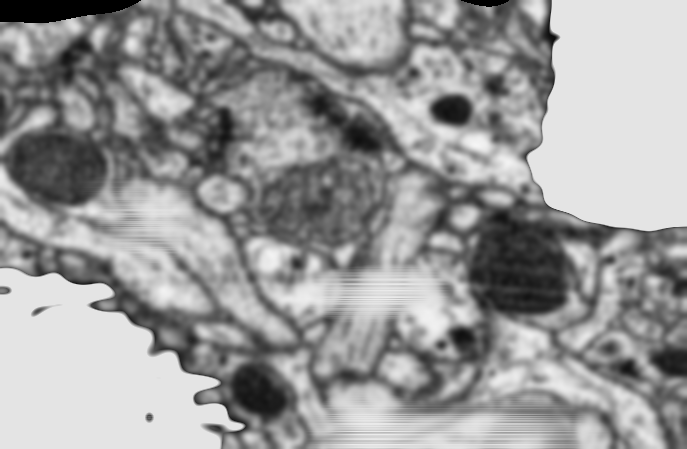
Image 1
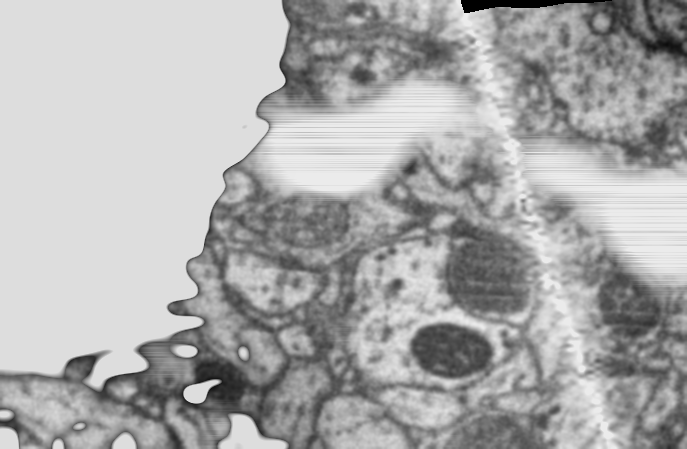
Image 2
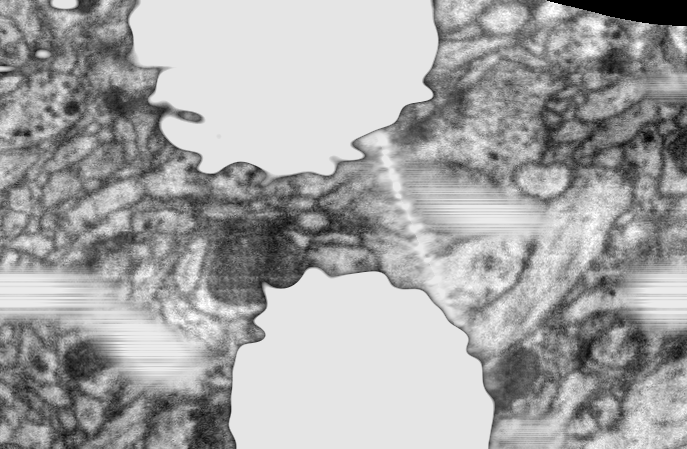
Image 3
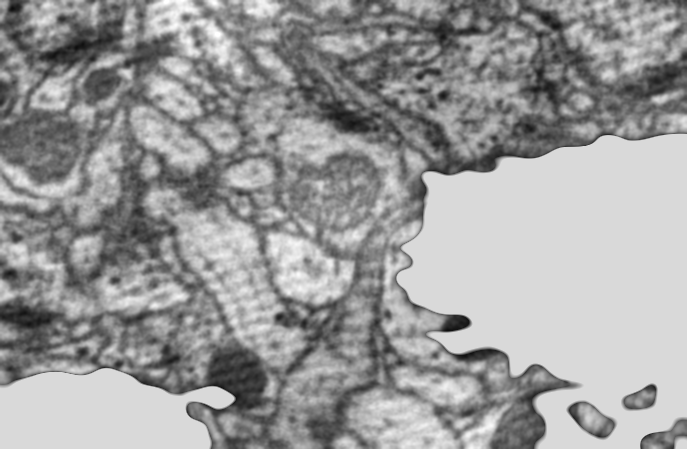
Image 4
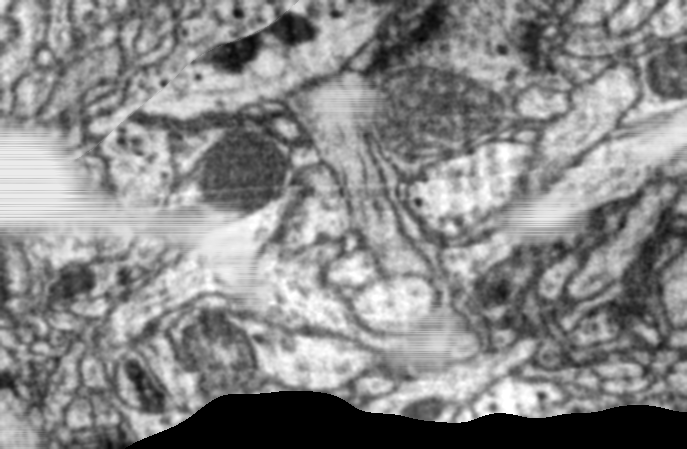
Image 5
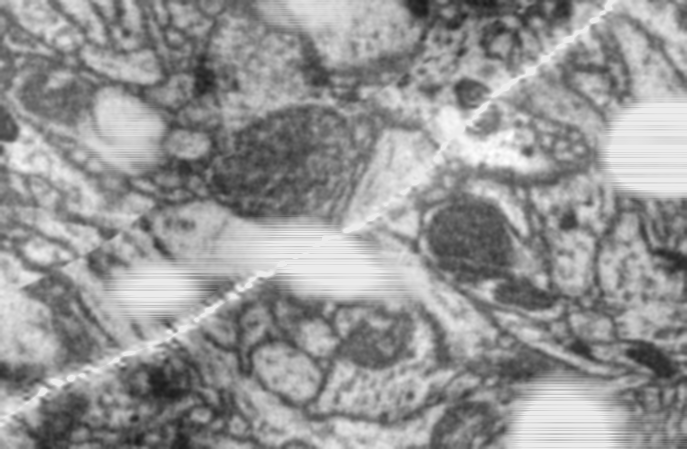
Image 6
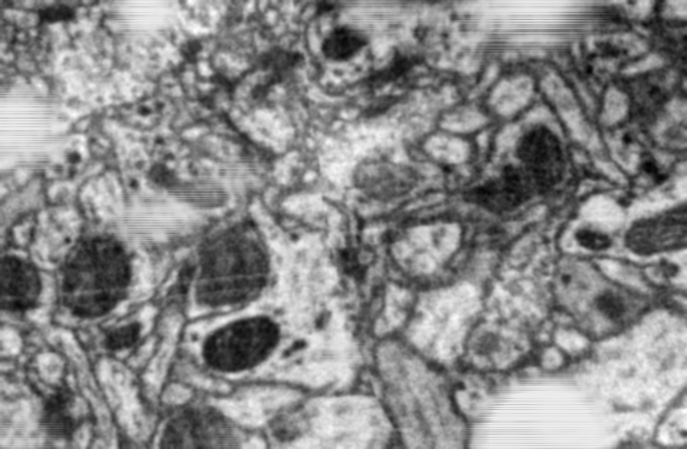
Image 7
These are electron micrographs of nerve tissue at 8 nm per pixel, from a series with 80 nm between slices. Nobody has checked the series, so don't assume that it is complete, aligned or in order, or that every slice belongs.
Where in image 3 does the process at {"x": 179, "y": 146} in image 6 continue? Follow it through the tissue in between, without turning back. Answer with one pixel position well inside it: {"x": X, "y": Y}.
{"x": 546, "y": 182}

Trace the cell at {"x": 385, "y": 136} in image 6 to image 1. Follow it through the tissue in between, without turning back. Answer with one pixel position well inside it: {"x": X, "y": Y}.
{"x": 353, "y": 341}

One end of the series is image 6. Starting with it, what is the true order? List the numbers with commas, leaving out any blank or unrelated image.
6, 5, 1, 3, 4, 2, 7

